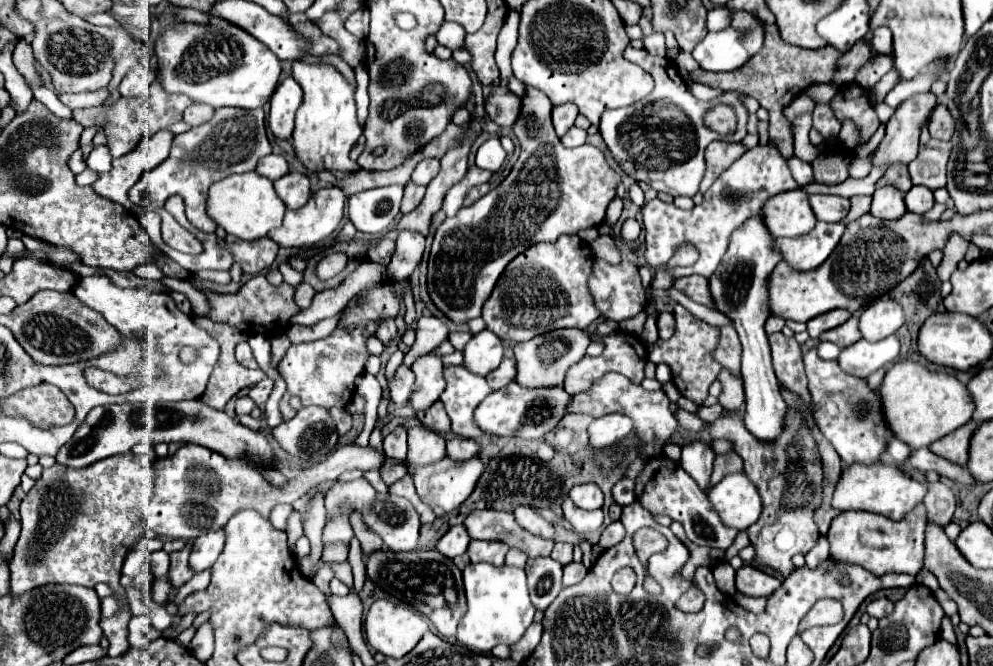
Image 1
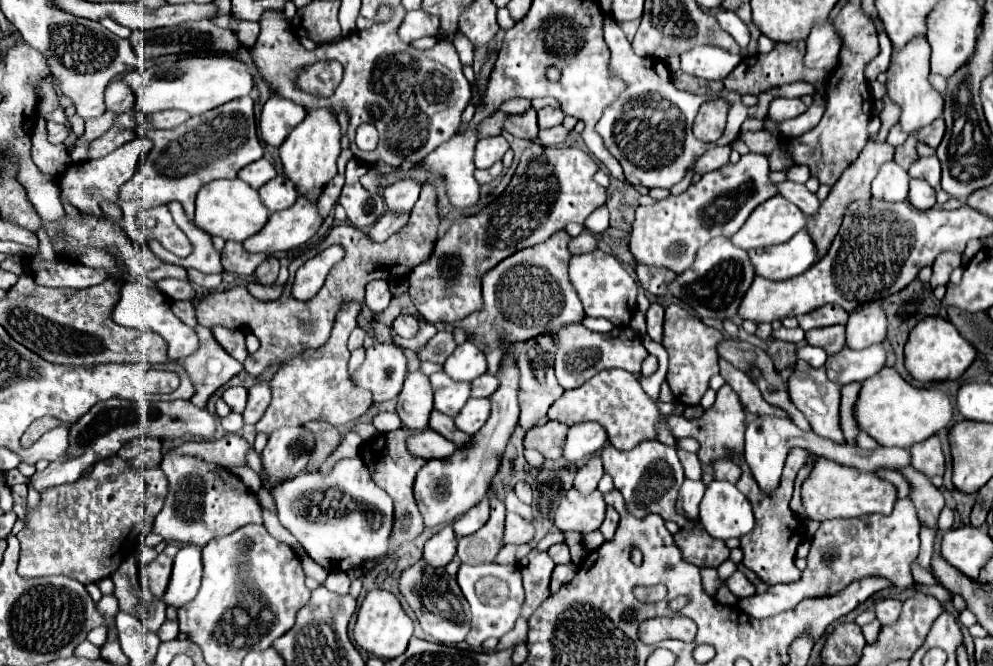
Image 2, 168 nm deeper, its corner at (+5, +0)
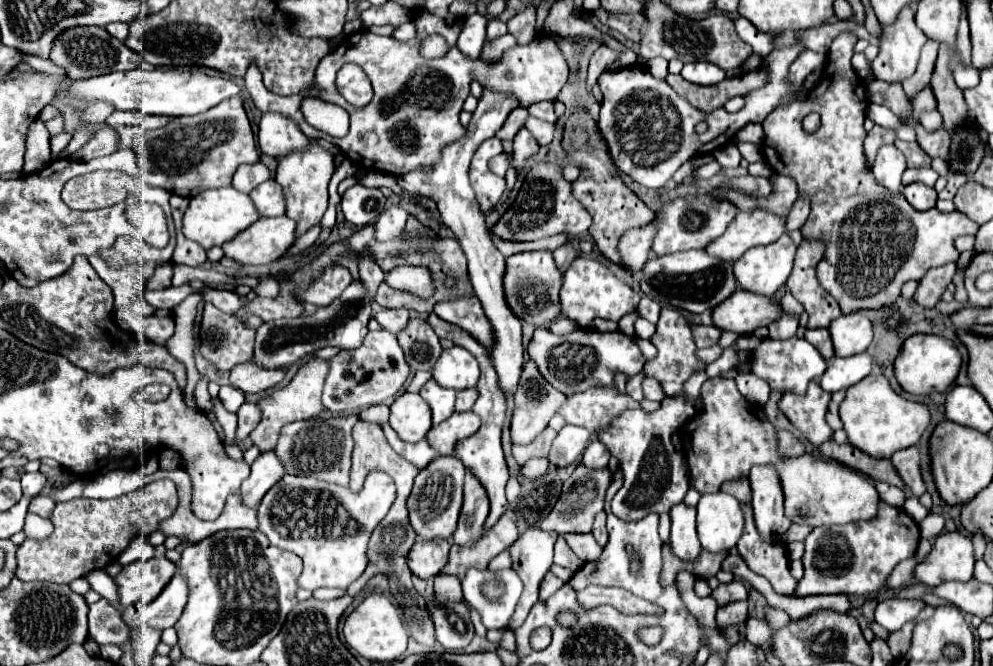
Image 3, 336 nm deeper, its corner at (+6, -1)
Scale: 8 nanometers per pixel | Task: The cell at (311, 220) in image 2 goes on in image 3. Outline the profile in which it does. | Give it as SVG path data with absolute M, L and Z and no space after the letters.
M287 215L261 217L221 249L225 257L239 265L269 265L279 259L293 241L295 223Z

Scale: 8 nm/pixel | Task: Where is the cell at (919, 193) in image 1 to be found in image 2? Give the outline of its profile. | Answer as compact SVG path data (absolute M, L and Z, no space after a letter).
M910 180L908 202L918 210L928 210L936 204L936 192L926 180Z

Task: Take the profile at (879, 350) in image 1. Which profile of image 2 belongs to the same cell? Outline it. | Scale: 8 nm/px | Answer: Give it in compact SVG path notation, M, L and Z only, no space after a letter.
M874 344L864 350L842 348L838 354L828 356L826 372L828 378L840 386L850 382L864 382L866 378L880 372L886 364L886 350L882 344Z

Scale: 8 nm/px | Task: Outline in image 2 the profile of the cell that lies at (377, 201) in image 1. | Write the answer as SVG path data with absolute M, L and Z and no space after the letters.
M355 157L347 162L344 188L338 200L344 206L350 224L358 230L374 226L374 220L378 220L378 216L382 216L386 208L384 198L380 194L372 194L360 184L359 177L366 169L367 165L363 165Z

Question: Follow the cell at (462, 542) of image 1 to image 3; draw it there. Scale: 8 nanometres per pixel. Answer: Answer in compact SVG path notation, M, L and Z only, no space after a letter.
M417 539L407 555L407 565L419 579L435 577L449 559L447 539Z

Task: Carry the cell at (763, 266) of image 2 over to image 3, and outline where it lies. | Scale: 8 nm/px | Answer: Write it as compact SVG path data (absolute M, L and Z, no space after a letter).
M787 233L769 245L749 249L733 263L737 289L757 295L773 295L787 281L793 269L795 251L797 247Z

